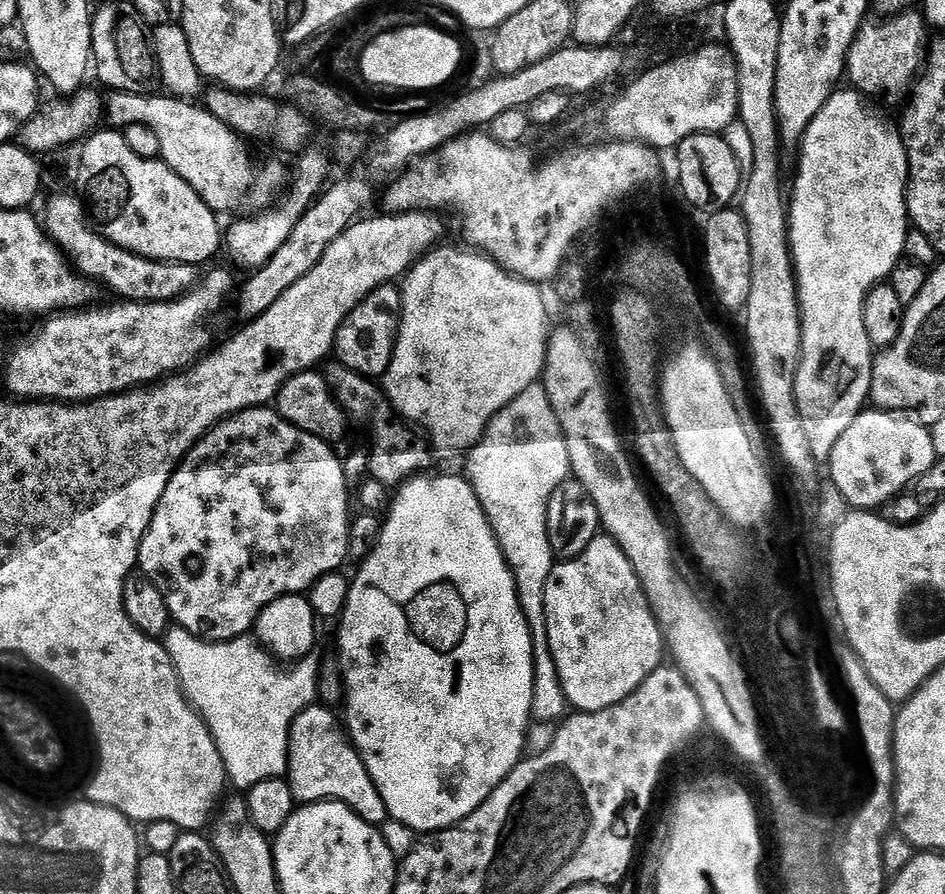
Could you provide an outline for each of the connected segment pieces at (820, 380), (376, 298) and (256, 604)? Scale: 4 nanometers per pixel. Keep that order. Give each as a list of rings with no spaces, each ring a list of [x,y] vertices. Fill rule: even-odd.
[[[837,90],[832,93],[822,110],[810,122],[808,131],[802,137],[804,149],[800,152],[800,173],[796,176],[796,189],[790,192],[790,211],[788,213],[788,231],[790,233],[790,247],[792,249],[792,262],[796,270],[796,286],[800,298],[800,369],[796,371],[796,405],[800,417],[804,419],[804,429],[812,452],[817,461],[827,461],[828,455],[834,450],[834,442],[850,430],[850,422],[858,418],[860,412],[865,411],[870,397],[873,395],[872,370],[874,367],[874,349],[864,321],[864,307],[868,296],[877,284],[883,284],[891,277],[896,268],[901,266],[908,247],[908,234],[910,221],[908,218],[908,151],[904,145],[904,138],[900,129],[888,116],[879,112],[877,105],[871,99],[855,90]]]
[[[395,283],[384,284],[374,290],[342,322],[336,335],[335,359],[340,359],[349,372],[369,378],[383,378],[394,358],[396,339],[400,333],[400,312],[403,309],[404,297]]]
[[[268,406],[248,408],[236,416],[216,425],[204,439],[196,443],[195,448],[185,456],[172,475],[172,480],[166,486],[162,498],[156,507],[156,513],[140,543],[140,559],[138,568],[143,575],[148,576],[162,590],[166,598],[169,617],[179,627],[186,629],[203,640],[236,640],[240,636],[247,636],[255,629],[256,621],[278,598],[304,594],[311,589],[318,578],[331,572],[339,572],[345,566],[344,559],[349,559],[348,543],[352,537],[353,513],[348,513],[348,487],[350,481],[345,476],[341,457],[335,456],[333,445],[325,444],[316,436],[308,432],[299,432],[288,420],[280,415],[279,411]]]

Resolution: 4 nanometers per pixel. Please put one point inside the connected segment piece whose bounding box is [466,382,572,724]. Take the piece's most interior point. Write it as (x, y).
(523, 457)

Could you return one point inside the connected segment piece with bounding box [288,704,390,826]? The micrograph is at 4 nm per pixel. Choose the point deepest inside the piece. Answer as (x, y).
(324, 764)

